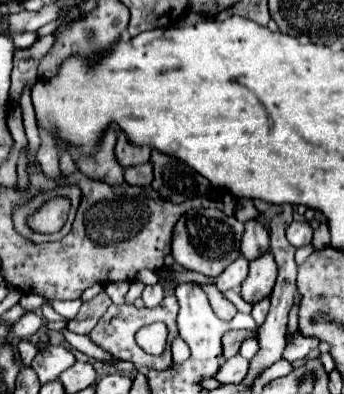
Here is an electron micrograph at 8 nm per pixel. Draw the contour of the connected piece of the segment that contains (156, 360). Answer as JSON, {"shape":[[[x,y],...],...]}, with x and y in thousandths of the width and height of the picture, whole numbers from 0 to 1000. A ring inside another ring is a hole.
{"shape":[[[483,751],[471,761],[465,777],[453,782],[395,782],[384,772],[366,777],[320,777],[314,792],[291,807],[291,817],[279,822],[279,832],[256,848],[267,858],[267,868],[291,883],[302,883],[308,893],[320,893],[331,909],[343,914],[378,914],[390,929],[430,929],[430,934],[488,934],[500,924],[500,893],[494,893],[494,873],[506,868],[506,858],[517,858],[517,832],[512,832],[512,751]],[[442,817],[477,817],[488,827],[488,873],[471,904],[436,904],[424,898],[413,883],[401,883],[401,873],[390,868],[390,848],[395,838],[407,838],[424,822]]]}

